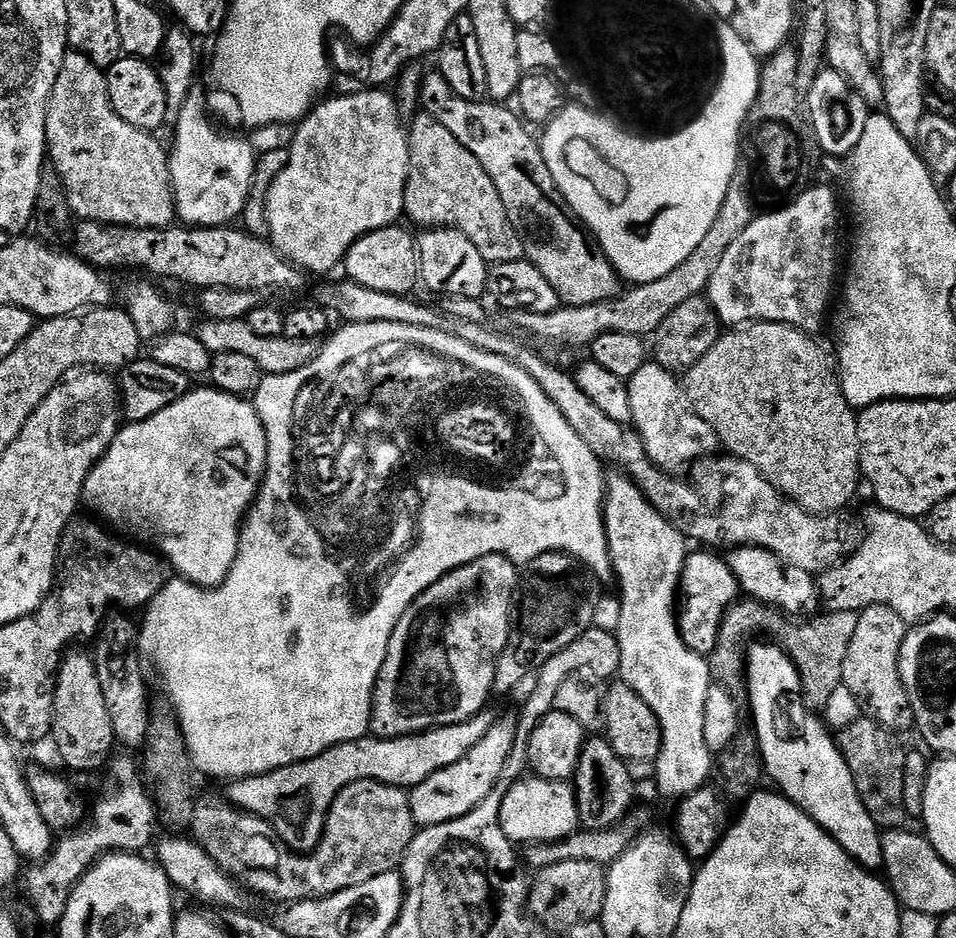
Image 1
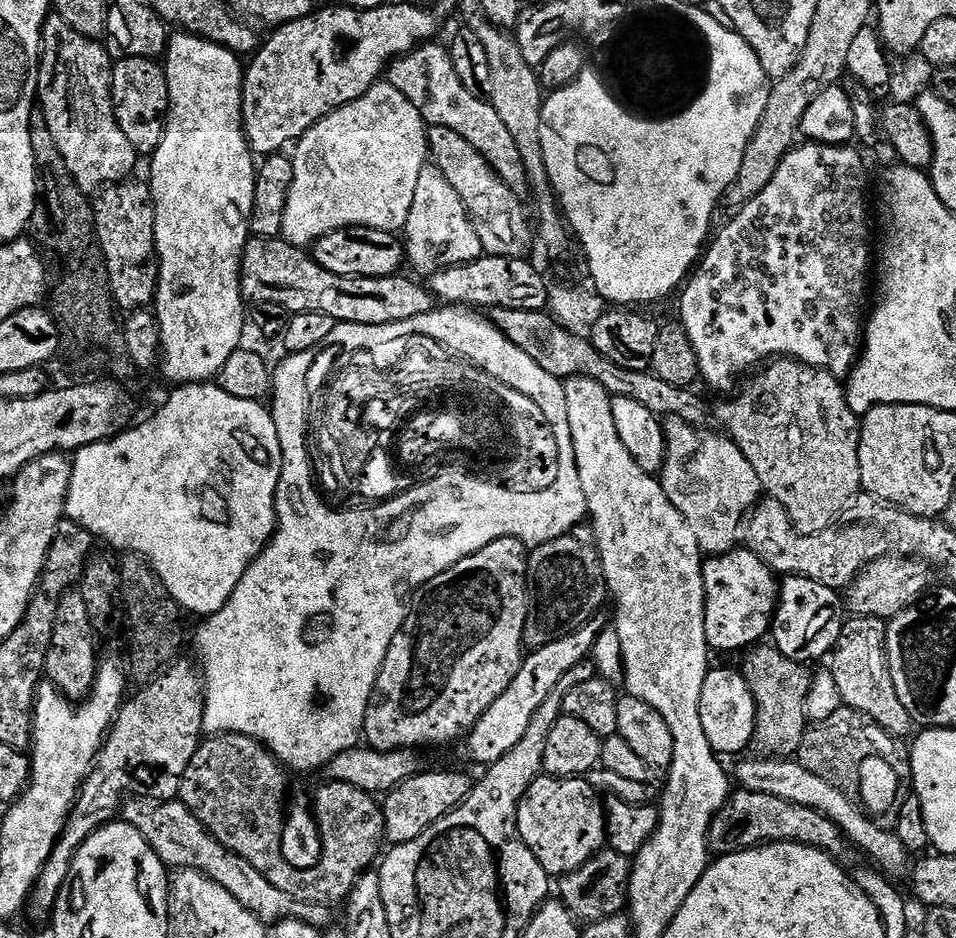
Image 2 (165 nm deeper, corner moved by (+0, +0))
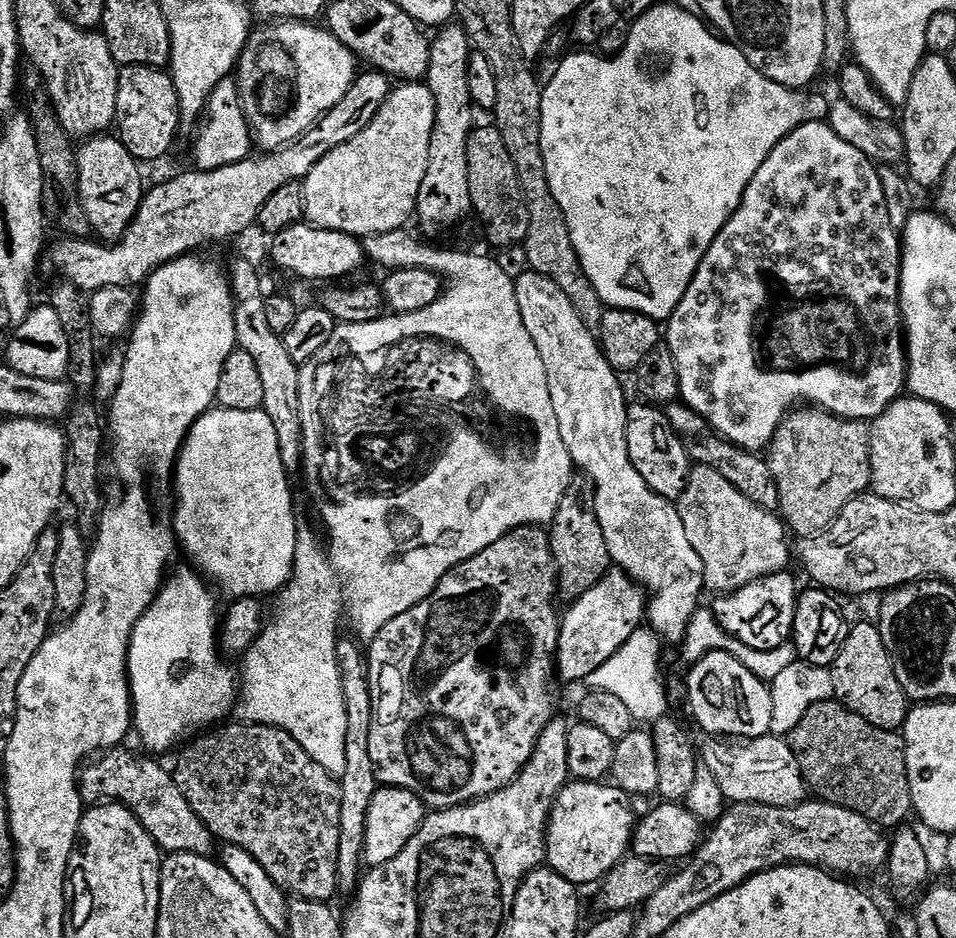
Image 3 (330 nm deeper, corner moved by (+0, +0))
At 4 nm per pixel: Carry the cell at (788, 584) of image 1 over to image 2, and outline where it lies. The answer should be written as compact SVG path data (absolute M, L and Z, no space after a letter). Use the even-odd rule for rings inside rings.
M784 576L778 584L778 599L776 602L776 614L772 618L770 629L771 643L786 658L796 660L802 665L811 665L811 660L820 660L829 655L835 648L838 638L844 629L846 619L846 604L841 593L830 586L822 586L822 582L802 578L801 576Z

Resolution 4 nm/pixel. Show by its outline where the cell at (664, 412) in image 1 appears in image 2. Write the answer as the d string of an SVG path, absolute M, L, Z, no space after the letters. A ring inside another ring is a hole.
M675 418L665 419L663 426L666 458L658 479L666 498L686 518L686 526L694 530L701 553L714 557L733 551L741 543L742 529L752 509L762 499L754 466L746 462L746 454L738 450L733 440L719 431L701 430Z

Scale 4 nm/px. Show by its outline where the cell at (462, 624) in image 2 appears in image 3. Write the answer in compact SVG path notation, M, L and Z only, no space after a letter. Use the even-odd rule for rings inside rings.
M529 526L526 528L515 528L510 534L498 538L498 542L486 546L486 550L482 550L478 554L471 556L468 560L464 560L457 568L451 568L440 579L438 586L432 593L422 602L418 602L418 606L406 610L406 614L398 614L398 618L394 618L394 622L386 622L386 626L382 626L382 630L371 640L366 648L368 665L370 666L370 686L372 687L372 697L374 698L374 722L370 726L370 762L374 762L376 777L379 778L381 785L390 788L405 788L406 790L410 790L425 806L432 810L457 808L463 804L471 804L473 800L481 800L483 796L494 794L500 788L505 788L512 781L512 777L518 775L520 769L526 767L531 762L532 755L534 754L534 746L538 742L542 730L546 730L546 726L558 712L556 700L552 697L552 676L554 680L558 634L560 633L561 622L561 617L558 615L558 612L556 616L556 604L558 605L558 589L556 586L556 563L552 557L552 537L543 527Z

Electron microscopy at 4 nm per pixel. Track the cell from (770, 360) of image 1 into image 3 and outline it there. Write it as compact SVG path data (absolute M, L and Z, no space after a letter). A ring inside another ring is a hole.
M815 406L797 407L784 417L766 449L766 459L774 482L778 482L779 515L793 533L797 532L797 537L826 531L848 503L869 491L869 431L863 420L844 420Z

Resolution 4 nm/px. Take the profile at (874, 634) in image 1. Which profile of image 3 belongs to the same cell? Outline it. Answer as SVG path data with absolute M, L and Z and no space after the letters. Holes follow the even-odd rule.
M853 623L849 627L846 642L830 671L835 699L845 704L851 712L887 732L903 729L910 711L910 701L902 690L902 682L898 682L898 674L894 674L892 656L886 650L886 642L882 642L882 634L875 623Z

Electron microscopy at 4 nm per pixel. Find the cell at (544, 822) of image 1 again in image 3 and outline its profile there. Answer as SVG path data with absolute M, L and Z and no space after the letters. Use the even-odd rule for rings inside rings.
M572 780L565 784L552 807L552 817L548 820L547 867L577 886L599 885L604 876L610 874L610 870L614 870L614 866L618 866L618 862L622 862L624 857L629 855L638 819L638 812L632 809L632 804L633 797L611 782Z

